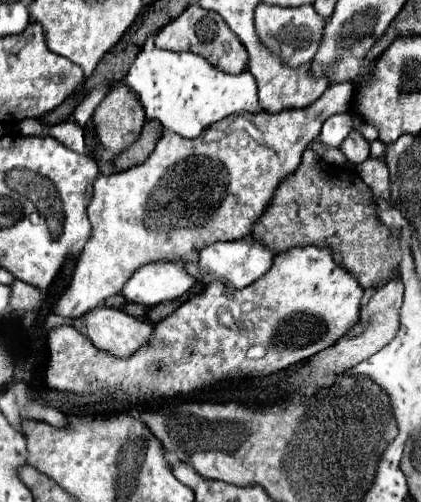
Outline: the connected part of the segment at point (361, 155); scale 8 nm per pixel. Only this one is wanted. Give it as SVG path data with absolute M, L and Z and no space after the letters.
M351 130L339 148L347 156L347 160L353 162L355 166L369 158L369 142L357 130Z

